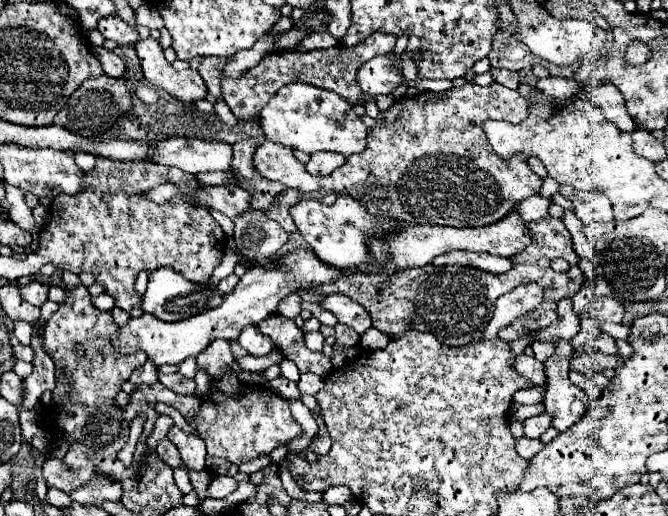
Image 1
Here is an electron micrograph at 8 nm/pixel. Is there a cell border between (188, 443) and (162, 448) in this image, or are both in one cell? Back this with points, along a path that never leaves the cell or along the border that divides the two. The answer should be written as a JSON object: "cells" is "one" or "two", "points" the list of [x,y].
{"cells":"two","points":[[167,437],[168,439],[172,439],[172,443],[175,443],[175,446],[178,448],[183,464]]}

